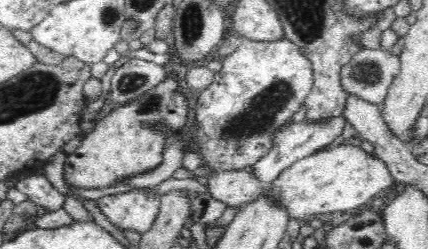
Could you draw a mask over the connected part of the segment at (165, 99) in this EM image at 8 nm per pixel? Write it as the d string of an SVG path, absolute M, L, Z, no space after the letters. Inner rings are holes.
M167 75L157 87L143 93L141 97L131 100L123 107L117 107L97 120L93 129L80 139L81 145L75 153L65 154L63 181L71 189L105 189L143 173L155 170L162 162L163 151L169 145L166 137L171 133L179 133L188 119L189 98L183 93L179 83Z

